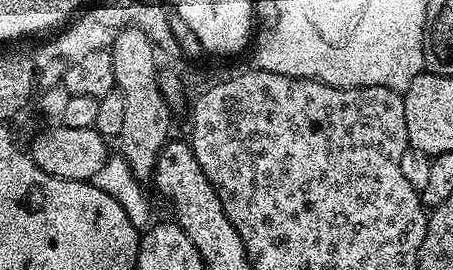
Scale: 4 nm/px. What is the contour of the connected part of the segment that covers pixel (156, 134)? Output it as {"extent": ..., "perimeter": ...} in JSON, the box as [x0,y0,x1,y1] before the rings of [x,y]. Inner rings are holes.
{"extent":[109,29,172,183],"perimeter":[[[119,29],[113,34],[114,45],[109,46],[112,68],[116,70],[116,89],[124,95],[124,131],[120,138],[120,156],[132,167],[139,181],[146,183],[153,178],[156,159],[171,140],[170,116],[172,110],[158,86],[159,54],[154,44],[139,29]]]}

